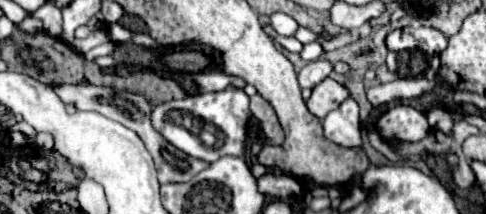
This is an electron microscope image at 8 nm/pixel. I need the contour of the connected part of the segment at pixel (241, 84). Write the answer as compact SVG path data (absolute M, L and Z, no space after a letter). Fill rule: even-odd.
M208 69L208 71L196 73L196 75L192 75L192 79L200 87L200 91L224 91L230 85L234 89L244 89L246 87L246 81L242 77L228 75L228 73L222 73L218 69Z

